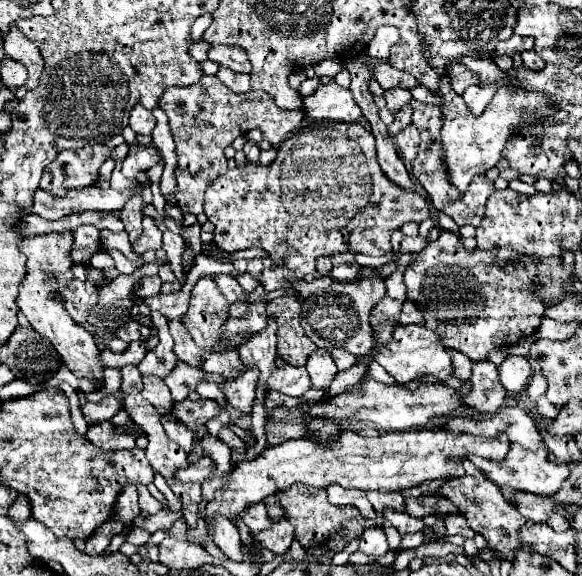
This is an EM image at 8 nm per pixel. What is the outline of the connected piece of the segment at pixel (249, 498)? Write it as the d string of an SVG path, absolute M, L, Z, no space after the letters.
M341 430L335 442L319 444L313 438L303 442L283 442L283 446L265 448L253 460L237 462L235 470L227 474L223 490L215 492L213 502L207 504L207 514L225 514L229 520L241 514L243 508L263 502L265 496L281 492L291 484L307 484L313 488L325 488L329 484L339 484L343 488L359 490L405 490L419 486L435 478L457 478L463 476L463 466L455 460L465 460L469 456L481 456L491 462L501 462L509 452L509 438L505 434L483 438L469 434L453 434L449 430L415 430L411 434L385 432L377 438L361 438L351 430Z

